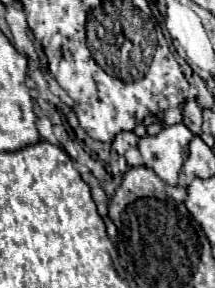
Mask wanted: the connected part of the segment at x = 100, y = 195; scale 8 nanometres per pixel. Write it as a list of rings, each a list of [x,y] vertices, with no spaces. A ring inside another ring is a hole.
[[[83,173],[83,181],[89,183],[89,187],[91,187],[91,195],[93,195],[93,201],[95,201],[95,205],[97,205],[99,215],[101,215],[101,217],[107,217],[107,215],[109,215],[109,213],[107,213],[107,197],[105,197],[103,189],[99,187],[97,179],[95,179],[91,173]]]

